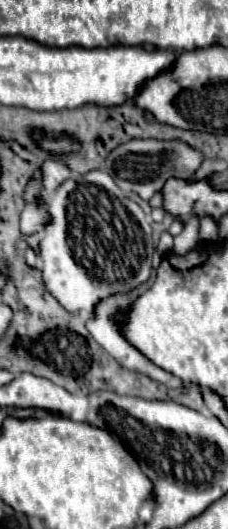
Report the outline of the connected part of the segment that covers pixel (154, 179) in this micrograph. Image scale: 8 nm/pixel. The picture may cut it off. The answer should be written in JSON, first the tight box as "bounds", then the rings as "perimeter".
{"bounds":[107,140,203,200],"perimeter":[[[129,140],[117,146],[107,156],[107,174],[123,192],[137,192],[143,200],[149,200],[159,192],[169,178],[189,178],[203,162],[203,154],[179,140]]]}

